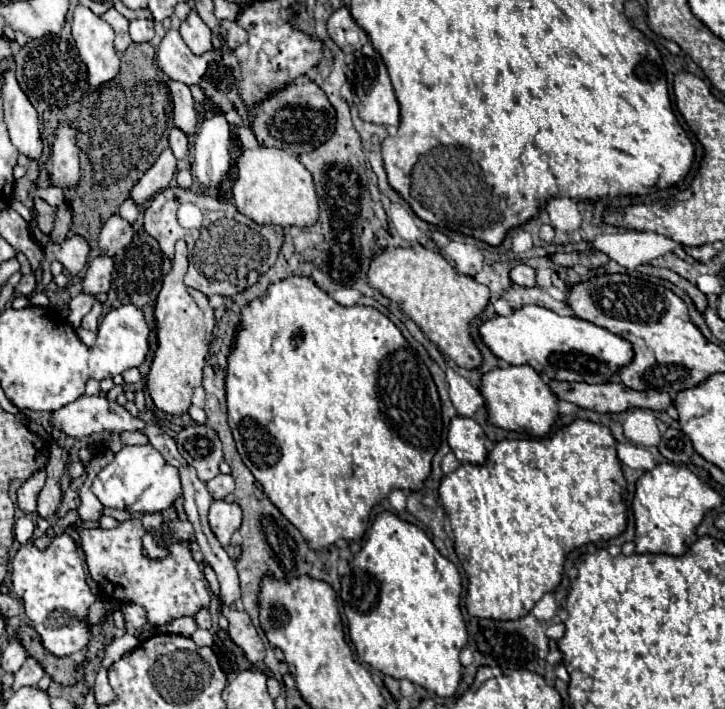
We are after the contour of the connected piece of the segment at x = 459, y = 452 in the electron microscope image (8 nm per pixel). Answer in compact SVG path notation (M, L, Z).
M466 416L452 418L448 430L448 444L460 462L484 464L486 462L484 438L486 438L484 430L476 420Z

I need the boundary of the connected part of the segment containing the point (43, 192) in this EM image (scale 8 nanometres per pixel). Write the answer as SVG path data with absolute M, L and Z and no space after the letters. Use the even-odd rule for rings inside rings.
M48 186L48 188L36 188L36 196L42 200L46 200L50 206L60 206L64 202L64 196L62 196L62 190L56 188L56 186Z

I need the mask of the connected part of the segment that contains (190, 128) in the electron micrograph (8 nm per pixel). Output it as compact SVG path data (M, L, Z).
M168 80L166 86L168 86L168 90L172 94L172 102L174 102L174 124L180 130L184 130L188 136L194 134L198 116L194 112L194 98L190 94L190 88L176 80Z

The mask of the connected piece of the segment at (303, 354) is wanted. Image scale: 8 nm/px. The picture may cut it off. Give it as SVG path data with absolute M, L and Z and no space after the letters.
M290 276L286 280L274 282L268 286L262 298L252 300L240 312L240 324L236 326L234 340L228 352L226 364L226 410L228 410L228 424L248 470L254 478L262 484L264 494L272 500L272 504L300 530L306 544L314 550L326 548L336 540L360 540L366 532L366 520L370 510L376 502L386 498L392 488L400 490L420 490L426 476L430 474L430 460L440 448L440 434L442 434L442 416L440 416L440 400L436 392L436 384L418 358L418 354L408 346L402 332L376 308L368 306L340 306L328 294L324 294L312 278L308 276Z

